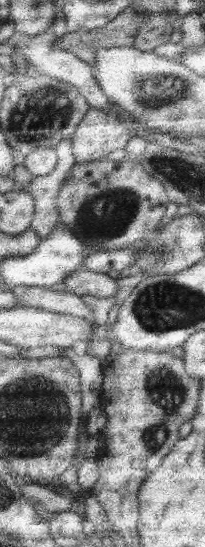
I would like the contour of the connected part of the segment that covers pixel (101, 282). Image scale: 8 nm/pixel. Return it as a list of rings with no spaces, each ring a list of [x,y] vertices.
[[[84,268],[74,271],[63,281],[69,293],[75,295],[91,295],[99,299],[116,296],[119,290],[118,279],[107,274],[98,274]]]

